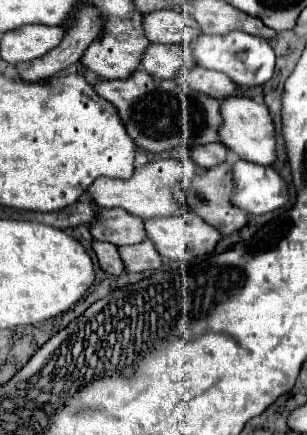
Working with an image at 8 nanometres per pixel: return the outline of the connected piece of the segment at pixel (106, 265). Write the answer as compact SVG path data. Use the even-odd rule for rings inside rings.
M94 241L92 243L92 249L94 249L96 257L98 257L98 263L100 263L102 271L106 271L110 275L122 275L124 273L124 263L120 261L120 255L118 255L116 245Z

